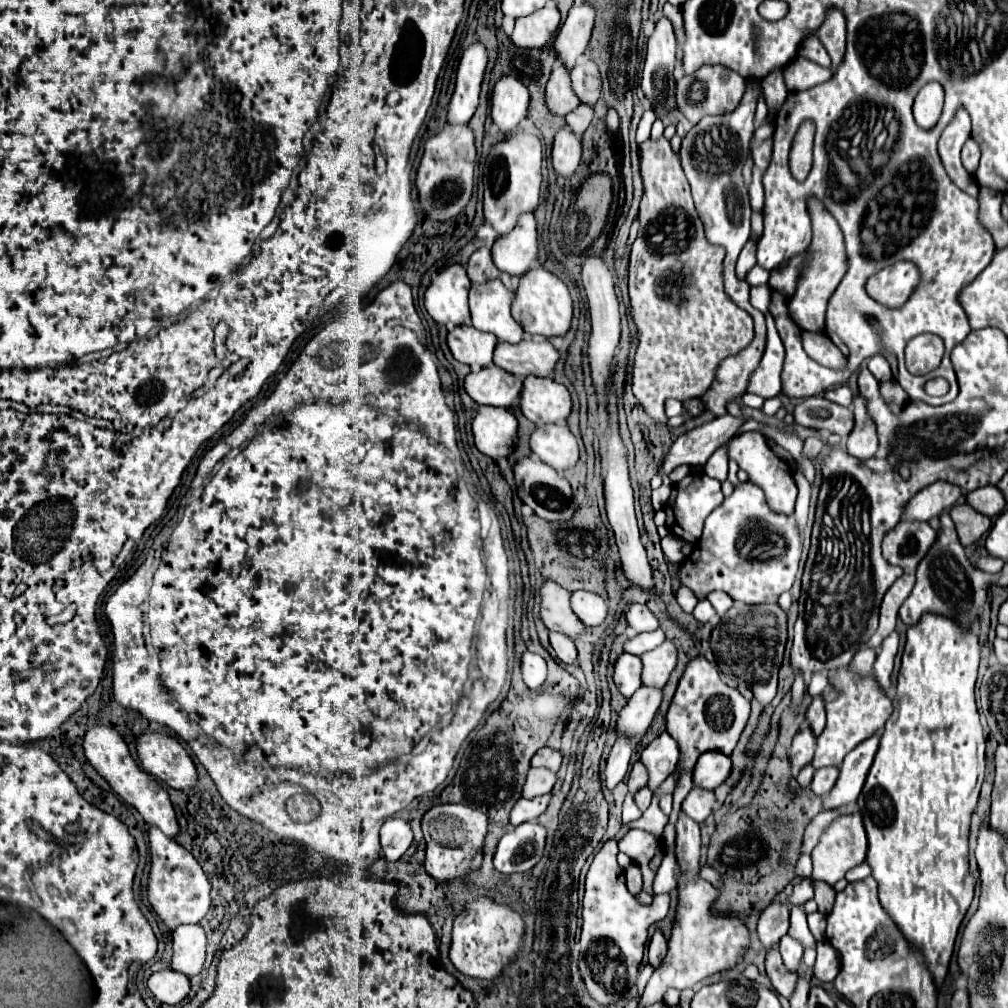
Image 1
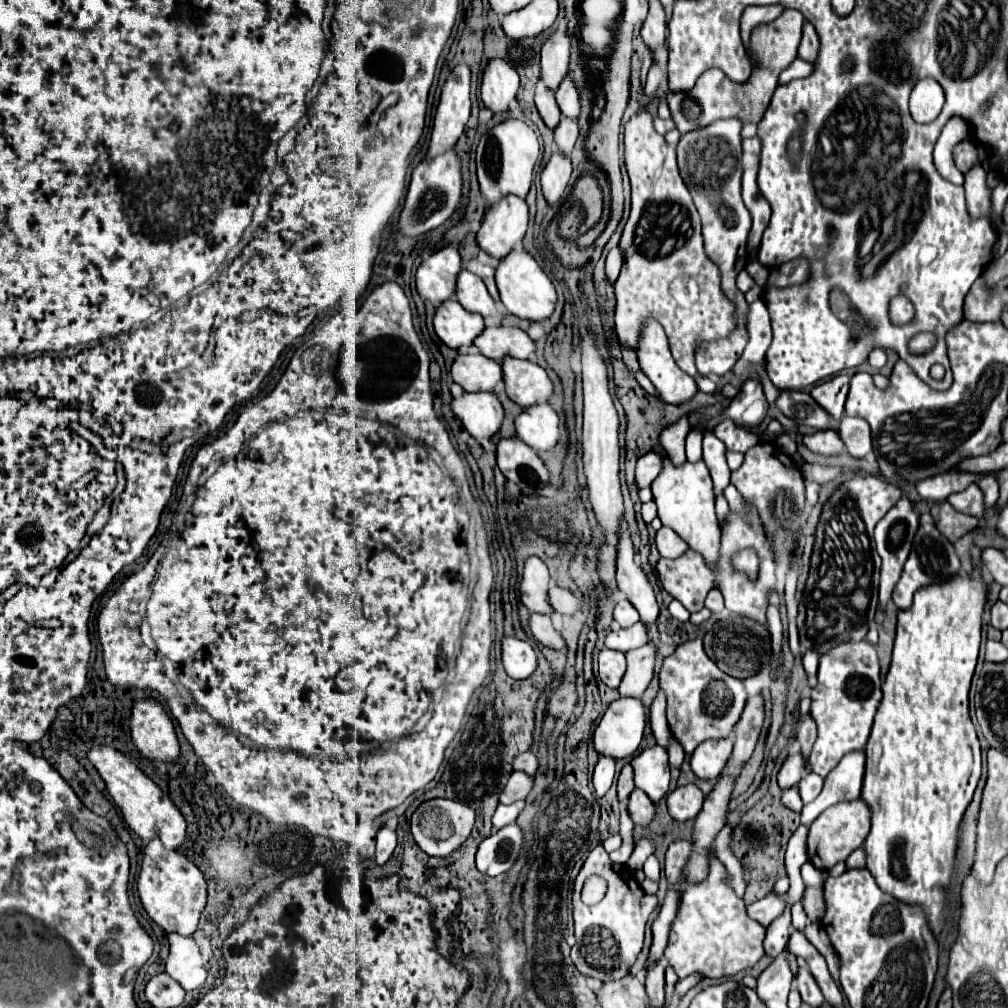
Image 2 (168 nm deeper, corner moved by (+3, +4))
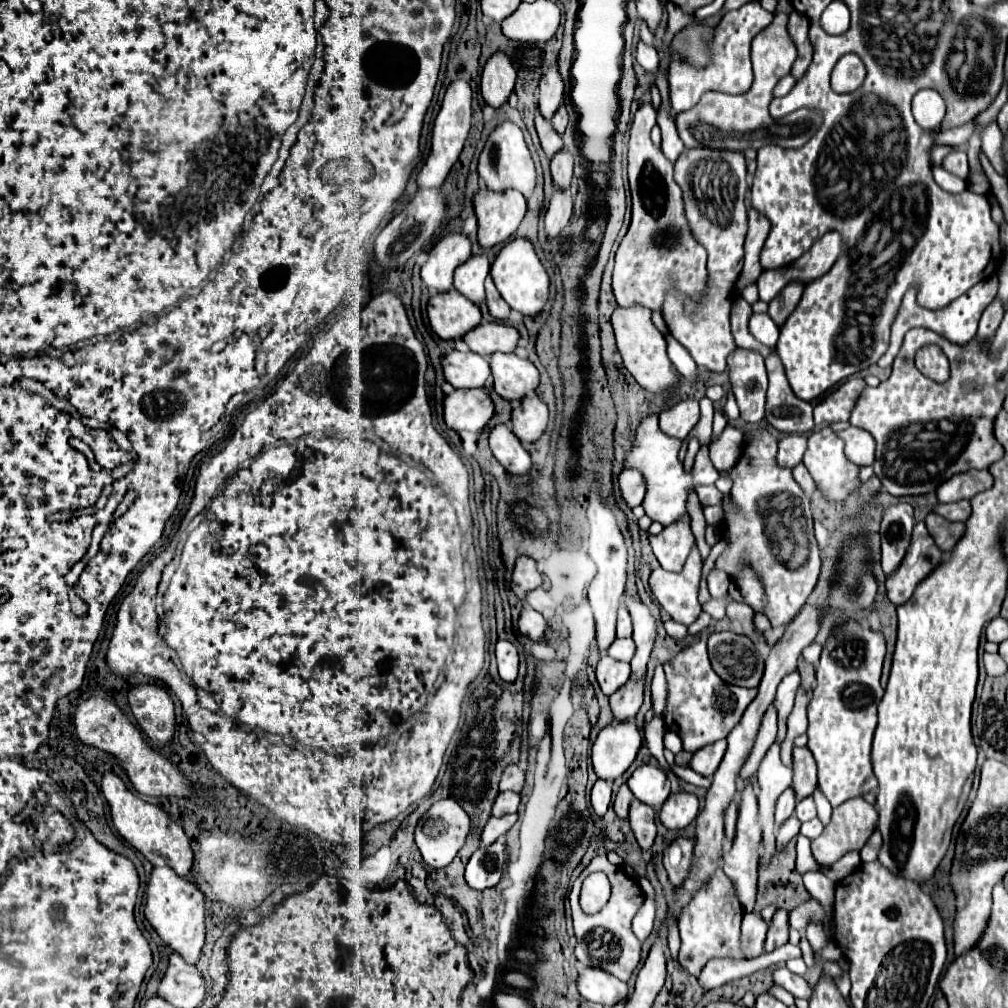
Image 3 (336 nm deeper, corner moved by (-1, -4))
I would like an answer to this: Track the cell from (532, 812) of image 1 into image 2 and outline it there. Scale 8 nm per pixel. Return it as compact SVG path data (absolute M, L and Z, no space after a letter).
M519 800L519 802L513 802L513 804L509 804L509 806L505 806L505 804L499 804L497 806L497 810L495 810L495 814L493 814L493 818L491 818L491 822L493 822L493 832L495 830L501 830L503 826L507 826L507 824L511 824L511 822L515 822L515 818L519 816L519 812L523 810L523 806L525 806L525 802L523 800Z

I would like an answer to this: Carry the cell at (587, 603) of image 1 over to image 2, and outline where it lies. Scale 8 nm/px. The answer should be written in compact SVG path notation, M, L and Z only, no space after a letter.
M555 584L549 588L547 598L549 598L549 602L551 602L551 608L553 608L555 612L559 612L559 614L575 614L575 612L579 610L579 606L581 606L579 598L575 598L569 590L559 588L559 586L555 586Z

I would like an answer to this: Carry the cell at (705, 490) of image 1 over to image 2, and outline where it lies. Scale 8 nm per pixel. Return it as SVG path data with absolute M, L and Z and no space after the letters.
M669 454L663 456L663 470L651 484L653 502L657 504L657 516L661 518L663 526L673 528L691 550L699 552L707 566L717 568L719 564L719 542L721 542L721 528L715 516L715 498L713 498L713 482L709 470L703 460L691 464L685 462L675 466Z

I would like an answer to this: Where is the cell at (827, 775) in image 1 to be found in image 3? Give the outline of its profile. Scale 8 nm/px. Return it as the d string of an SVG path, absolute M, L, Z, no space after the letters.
M807 796L803 800L797 802L797 808L795 808L795 814L801 822L807 822L811 818L817 816L817 808L815 808L815 802L813 802L813 796Z

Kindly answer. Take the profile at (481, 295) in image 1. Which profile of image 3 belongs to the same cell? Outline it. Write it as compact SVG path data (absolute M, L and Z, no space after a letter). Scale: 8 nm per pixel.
M471 256L463 266L455 270L455 290L479 306L485 300L483 280L487 278L487 274L489 274L487 256Z

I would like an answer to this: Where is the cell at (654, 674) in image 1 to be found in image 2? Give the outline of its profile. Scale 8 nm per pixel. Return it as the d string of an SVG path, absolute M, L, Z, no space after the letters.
M651 642L627 652L627 672L617 688L619 694L641 698L641 694L645 692L645 688L653 678L653 666L655 666L655 646Z

